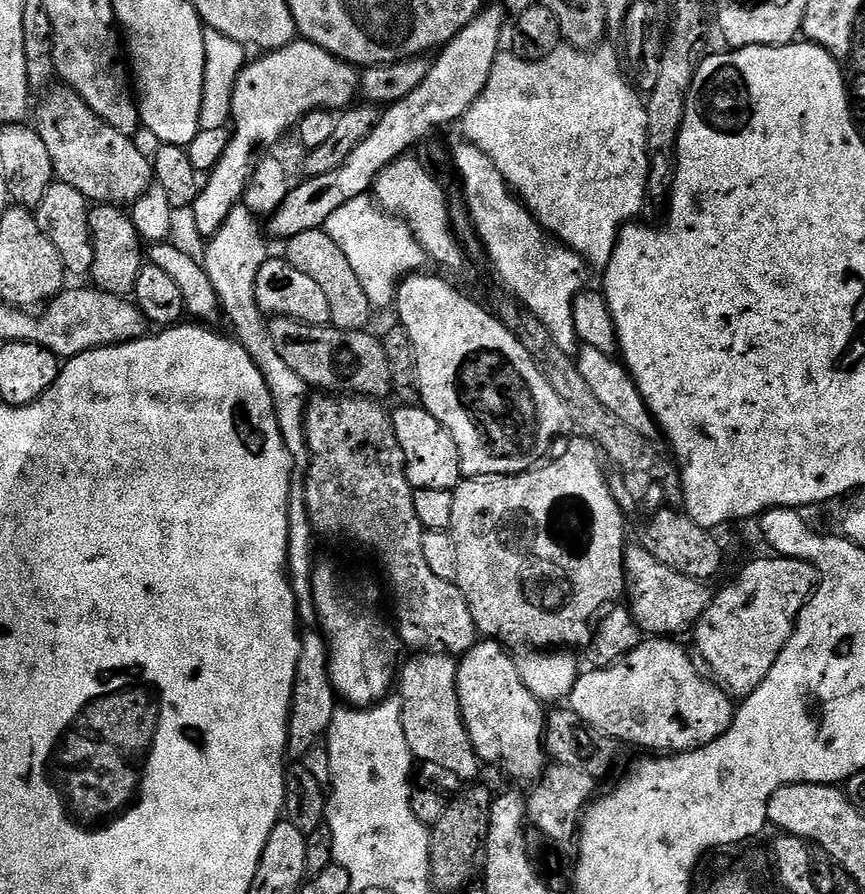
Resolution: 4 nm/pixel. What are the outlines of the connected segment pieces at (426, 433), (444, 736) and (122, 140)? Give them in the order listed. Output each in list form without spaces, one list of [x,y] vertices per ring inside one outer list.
[[[422,406],[400,408],[390,416],[390,436],[400,447],[400,456],[404,459],[404,476],[413,489],[442,490],[452,492],[462,479],[460,461],[457,460],[452,441],[448,439],[444,428]]]
[[[416,654],[398,668],[400,718],[406,746],[417,761],[425,760],[460,780],[472,780],[482,769],[482,761],[468,740],[464,720],[456,702],[455,659],[444,654]]]
[[[59,86],[53,92],[51,90],[45,91],[44,97],[40,100],[40,105],[36,108],[36,121],[34,121],[34,127],[38,138],[42,138],[42,146],[46,146],[46,154],[50,154],[50,162],[52,163],[52,170],[55,179],[59,183],[65,184],[66,186],[74,186],[74,190],[78,190],[78,194],[82,194],[85,200],[91,202],[93,205],[98,204],[111,204],[113,206],[131,206],[140,199],[141,196],[145,195],[153,187],[154,177],[152,174],[152,165],[149,157],[143,156],[142,153],[138,152],[133,146],[133,141],[129,137],[124,136],[122,133],[114,130],[110,125],[104,123],[103,120],[97,120],[94,113],[86,106],[86,102],[82,102],[82,98],[76,92],[69,90],[67,87]]]

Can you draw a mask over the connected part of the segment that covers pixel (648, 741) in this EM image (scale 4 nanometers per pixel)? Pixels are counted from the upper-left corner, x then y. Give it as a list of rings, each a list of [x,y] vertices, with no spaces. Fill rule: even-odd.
[[[644,638],[634,650],[630,650],[630,654],[609,668],[581,671],[572,692],[566,697],[567,707],[593,733],[601,732],[612,740],[633,744],[636,748],[649,748],[652,751],[649,753],[652,754],[692,752],[695,748],[714,742],[719,736],[724,736],[732,725],[733,701],[711,679],[703,680],[700,677],[700,672],[696,669],[697,661],[692,661],[687,650],[676,643],[680,642],[672,638]]]

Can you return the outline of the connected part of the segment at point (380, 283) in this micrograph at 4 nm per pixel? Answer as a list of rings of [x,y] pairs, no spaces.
[[[363,199],[338,206],[324,223],[323,232],[338,246],[341,255],[354,274],[360,293],[373,309],[384,308],[393,303],[401,279],[415,273],[422,261],[420,245],[399,219],[385,214],[379,207],[364,208]]]

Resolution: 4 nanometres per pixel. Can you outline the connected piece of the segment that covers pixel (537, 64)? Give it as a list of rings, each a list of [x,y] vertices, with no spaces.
[[[561,46],[542,60],[497,55],[484,92],[462,117],[463,139],[485,156],[540,228],[581,258],[611,249],[620,229],[639,217],[646,205],[650,167],[645,109],[616,73],[615,62],[596,54]]]

